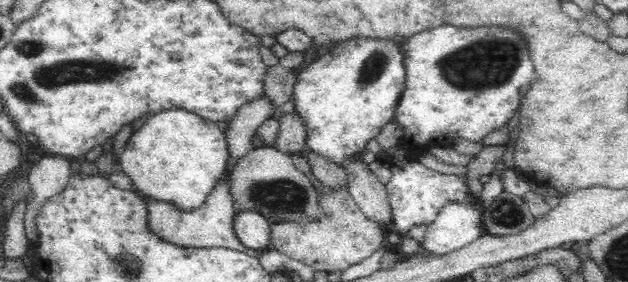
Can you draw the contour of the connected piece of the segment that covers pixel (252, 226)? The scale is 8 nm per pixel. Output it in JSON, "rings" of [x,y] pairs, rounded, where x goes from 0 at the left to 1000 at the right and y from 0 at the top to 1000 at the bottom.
{"rings":[[[381,738],[373,759],[374,826],[393,887],[412,887],[430,869],[430,791],[411,738]]]}

